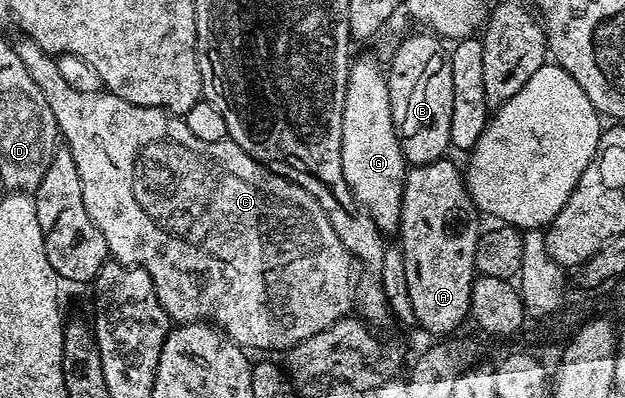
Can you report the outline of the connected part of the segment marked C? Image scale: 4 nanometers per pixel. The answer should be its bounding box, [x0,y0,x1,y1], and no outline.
[17,40,353,352]

